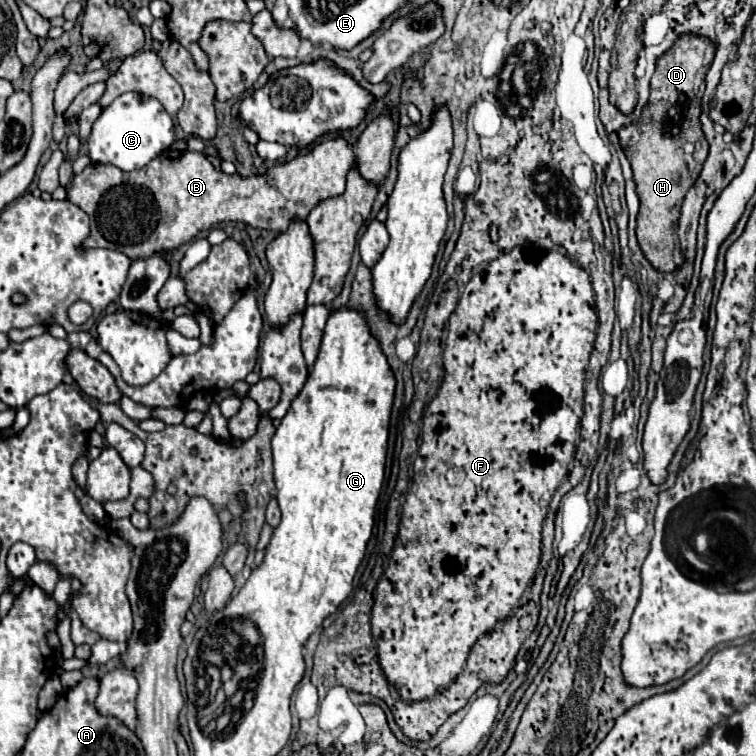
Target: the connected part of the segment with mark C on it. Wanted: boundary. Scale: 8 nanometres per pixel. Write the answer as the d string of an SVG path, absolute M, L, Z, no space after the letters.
M126 92L118 96L108 108L102 110L92 126L88 138L88 156L92 162L112 164L120 170L138 170L146 166L160 152L168 150L174 142L174 122L170 114L158 104L158 100L142 100L136 92Z

